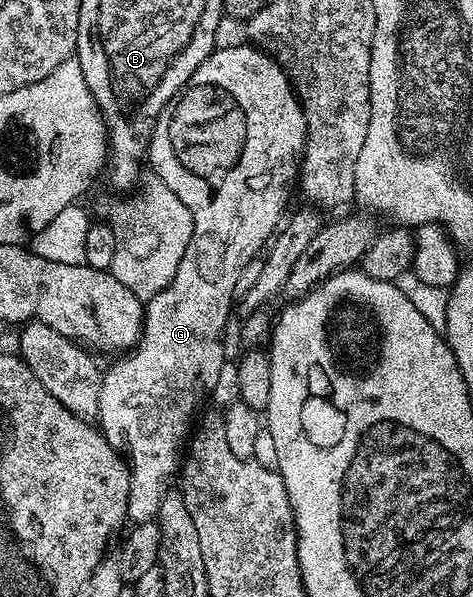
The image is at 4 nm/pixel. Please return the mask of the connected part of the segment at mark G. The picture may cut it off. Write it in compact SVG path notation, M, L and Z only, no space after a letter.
M249 43L226 49L214 48L212 55L195 71L193 81L197 83L186 85L163 107L153 128L147 154L155 176L171 187L171 191L183 199L183 207L191 211L191 243L187 243L187 251L183 251L175 279L144 302L145 322L141 328L139 350L145 357L122 356L125 357L122 361L104 370L99 391L96 416L99 428L114 447L124 450L131 466L127 517L133 525L142 525L158 516L160 503L169 489L167 481L172 477L174 480L182 464L187 438L202 408L201 400L210 396L219 369L227 361L221 336L225 333L229 312L232 314L235 309L235 283L243 267L258 260L259 254L278 232L286 216L289 192L298 184L305 152L307 123L301 102L279 62L262 49Z

